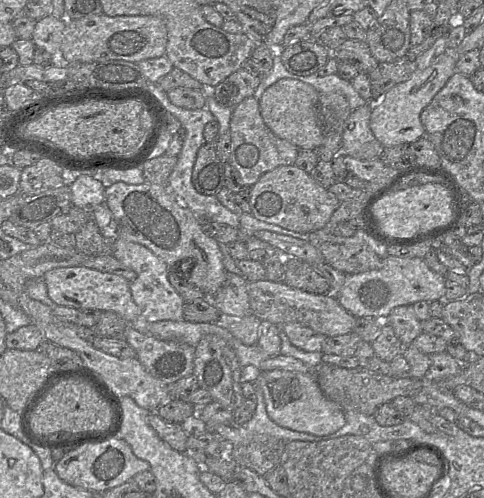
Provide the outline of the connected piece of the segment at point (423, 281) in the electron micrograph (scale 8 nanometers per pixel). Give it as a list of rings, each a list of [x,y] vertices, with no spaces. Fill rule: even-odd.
[[[385,256],[381,267],[355,274],[345,274],[345,281],[336,294],[338,303],[356,318],[385,320],[398,306],[413,305],[419,301],[444,301],[445,276],[431,270],[424,258]]]

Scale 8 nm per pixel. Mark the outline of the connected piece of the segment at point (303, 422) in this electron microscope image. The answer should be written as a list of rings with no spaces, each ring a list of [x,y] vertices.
[[[288,370],[264,371],[258,376],[258,384],[269,418],[281,427],[324,436],[336,432],[346,422],[343,409],[324,395],[312,373]]]

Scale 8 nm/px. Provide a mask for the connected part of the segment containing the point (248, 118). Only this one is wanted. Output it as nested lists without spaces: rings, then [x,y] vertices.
[[[250,96],[233,108],[229,134],[231,153],[229,163],[239,174],[243,187],[251,187],[266,172],[278,166],[293,165],[299,148],[276,136],[264,123],[258,98]]]

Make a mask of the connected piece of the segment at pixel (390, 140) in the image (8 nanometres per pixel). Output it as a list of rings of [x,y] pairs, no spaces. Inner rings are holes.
[[[447,51],[438,56],[426,69],[414,71],[408,80],[395,85],[372,104],[369,126],[383,147],[411,144],[425,136],[421,112],[456,72],[456,62],[457,56]]]

